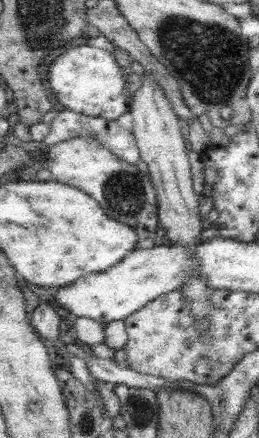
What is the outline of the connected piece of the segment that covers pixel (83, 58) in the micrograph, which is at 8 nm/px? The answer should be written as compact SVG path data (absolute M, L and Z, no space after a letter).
M87 45L72 48L60 58L56 58L56 62L46 73L51 78L52 91L56 92L57 102L65 109L108 120L116 120L126 109L131 109L130 103L127 106L128 93L135 87L130 84L128 89L122 68L118 66L113 54L107 50Z

